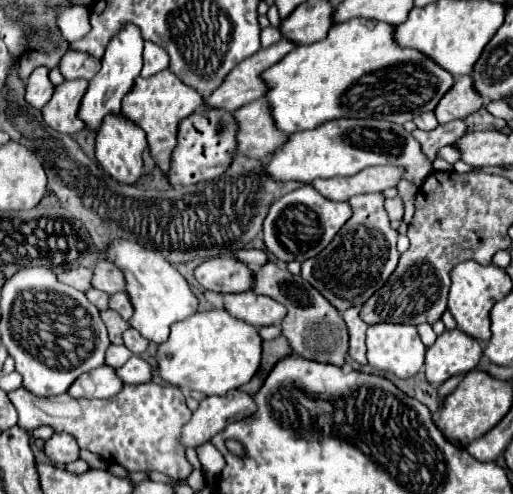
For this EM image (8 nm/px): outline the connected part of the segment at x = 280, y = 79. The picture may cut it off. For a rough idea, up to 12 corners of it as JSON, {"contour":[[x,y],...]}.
{"contour":[[352,18],[264,72],[276,126],[404,124],[454,76]]}

